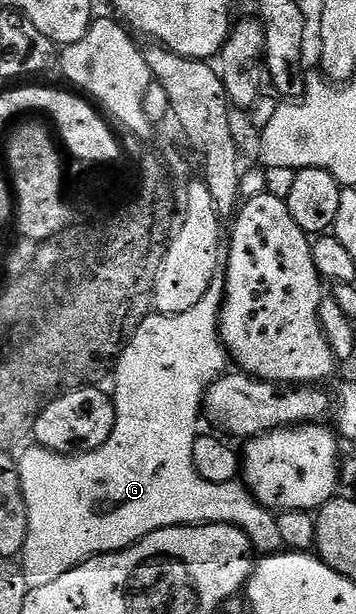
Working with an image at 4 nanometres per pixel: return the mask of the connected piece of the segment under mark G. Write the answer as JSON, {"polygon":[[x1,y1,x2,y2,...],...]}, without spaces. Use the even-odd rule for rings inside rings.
{"polygon":[[216,275,196,307,188,307,180,315,154,311,142,320,112,370,116,423,112,435,99,449,77,455,54,453,41,447,21,450,22,458,19,456,16,464,28,515,28,535,20,564,31,589,60,579,60,575,92,557,127,549,152,531,177,525,231,525,248,535,251,546,257,552,259,549,259,554,283,552,278,519,271,510,264,508,238,481,208,483,192,463,194,428,198,425,198,413,200,417,204,409,206,388,228,369,226,346,218,331,225,291,225,276]]}

